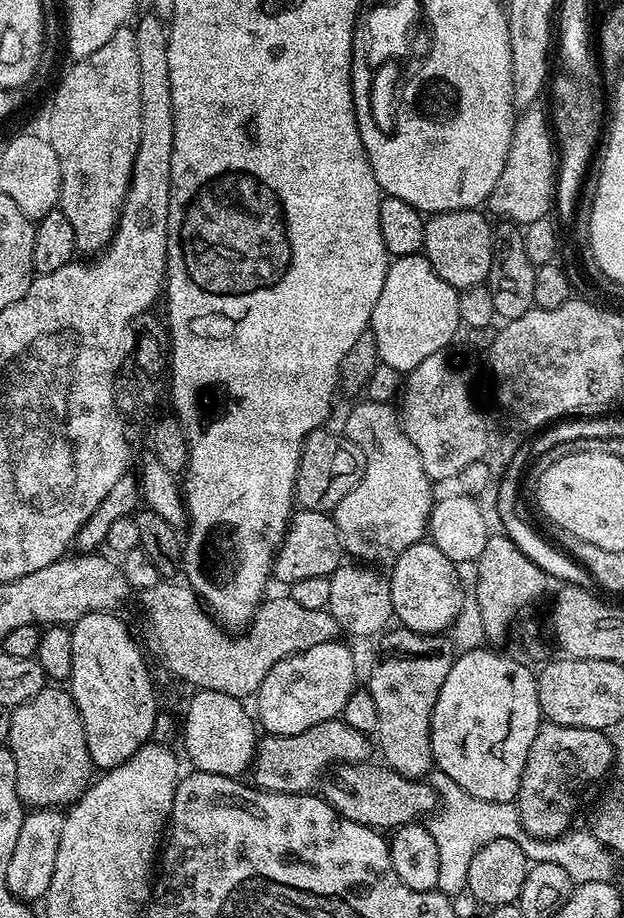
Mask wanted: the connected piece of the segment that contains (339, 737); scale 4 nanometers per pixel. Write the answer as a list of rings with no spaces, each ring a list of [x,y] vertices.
[[[342,718],[318,722],[318,726],[310,726],[310,730],[302,730],[302,734],[265,735],[257,743],[256,759],[252,761],[250,769],[250,780],[255,787],[263,788],[266,792],[308,794],[315,789],[312,787],[316,783],[321,783],[325,775],[324,768],[365,763],[371,757],[368,756],[371,752],[374,752],[374,744],[369,733],[354,730],[354,726],[350,726]]]

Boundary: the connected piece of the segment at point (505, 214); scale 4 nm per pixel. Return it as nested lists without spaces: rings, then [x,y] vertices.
[[[540,106],[523,109],[516,121],[506,166],[502,166],[502,174],[494,190],[488,195],[487,211],[493,217],[501,216],[499,218],[501,221],[517,226],[526,226],[530,222],[545,219],[549,215],[548,211],[551,213],[554,208],[557,161],[558,156],[554,151],[554,132],[545,109],[544,112]]]

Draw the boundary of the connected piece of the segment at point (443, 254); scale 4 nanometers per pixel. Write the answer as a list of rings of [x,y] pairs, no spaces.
[[[475,208],[438,212],[425,219],[422,254],[430,266],[434,266],[442,282],[450,282],[452,288],[463,290],[487,281],[494,239],[494,224],[491,222],[493,223],[483,211]]]

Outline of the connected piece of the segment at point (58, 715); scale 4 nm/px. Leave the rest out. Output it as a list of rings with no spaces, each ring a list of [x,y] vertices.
[[[46,686],[34,698],[11,709],[6,747],[16,767],[16,792],[29,809],[71,806],[93,779],[94,765],[86,746],[86,734],[71,691]]]

